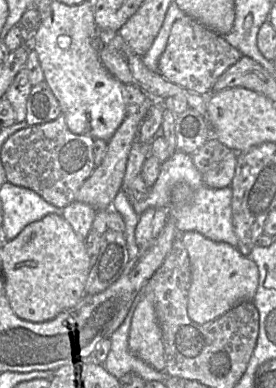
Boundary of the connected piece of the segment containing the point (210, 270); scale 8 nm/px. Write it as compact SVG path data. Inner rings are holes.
M186 231L180 238L191 264L191 285L188 294L189 318L198 323L210 322L244 301L253 301L259 282L257 264L225 242L215 242L199 232Z

